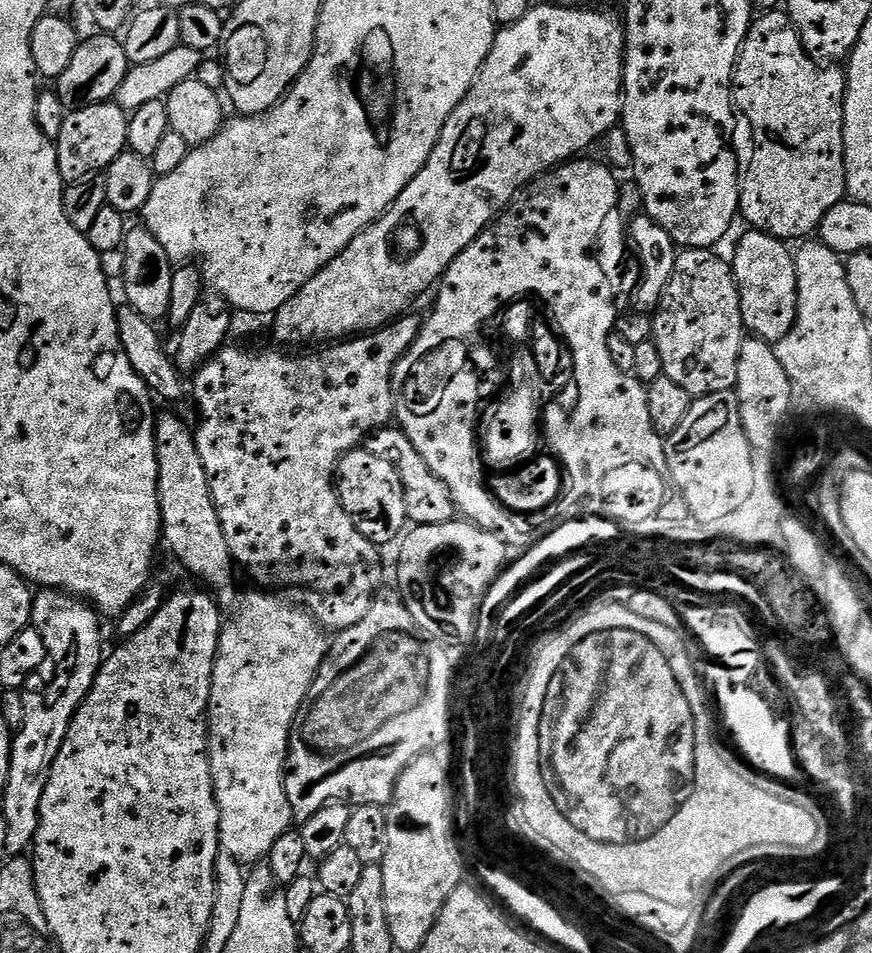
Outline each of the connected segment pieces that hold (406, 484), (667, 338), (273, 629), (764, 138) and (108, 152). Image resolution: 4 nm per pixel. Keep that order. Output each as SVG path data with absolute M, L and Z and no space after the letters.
M396 426L379 428L365 439L362 446L377 458L390 462L394 470L398 470L398 478L402 478L402 490L406 494L406 514L413 525L445 524L457 519L458 509L452 497L452 489L432 473L430 466L426 466L422 454L418 454L414 442L410 442L403 430Z
M689 248L676 257L674 274L652 316L652 339L662 354L664 375L694 398L730 392L738 378L738 354L746 337L731 263L715 251Z
M255 590L239 597L235 605L232 617L227 617L226 623L220 629L220 645L216 651L216 661L212 671L212 685L210 686L210 698L208 699L208 761L212 771L212 785L216 795L216 805L220 811L220 851L230 854L240 864L256 866L270 854L270 846L282 838L293 827L292 807L286 798L284 789L284 763L288 757L288 740L292 737L292 724L296 720L298 710L310 690L310 686L316 681L320 668L328 659L330 640L325 629L316 623L316 617L311 616L303 607L281 598L268 590Z
M768 10L763 14L757 15L753 19L751 28L748 29L748 37L744 40L740 48L740 56L736 60L736 73L732 75L732 95L737 109L748 119L748 124L752 127L752 152L756 157L753 158L742 172L740 182L740 210L739 215L742 220L748 223L757 232L765 232L771 236L785 242L803 241L805 238L817 231L826 218L826 214L845 199L848 187L846 186L846 166L844 165L844 95L848 89L848 78L843 71L840 72L836 66L821 66L817 61L809 56L802 46L800 35L796 32L796 25L792 22L792 17L784 10Z
M114 102L95 104L69 111L66 122L62 122L62 134L55 140L58 170L64 179L65 185L78 182L87 176L107 173L108 167L128 147L128 117L129 113L123 112Z

